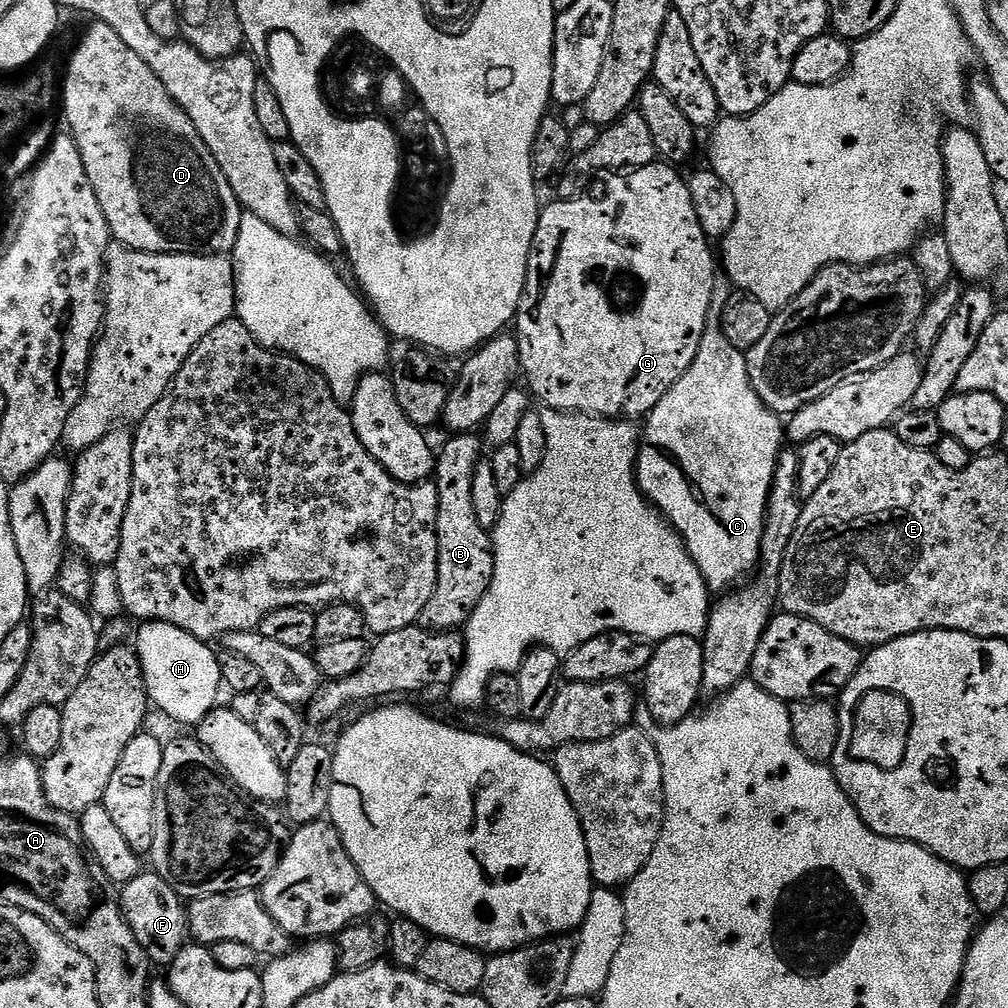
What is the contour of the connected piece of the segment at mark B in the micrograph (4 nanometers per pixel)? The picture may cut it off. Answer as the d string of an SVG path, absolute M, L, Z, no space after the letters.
M472 432L452 434L436 452L436 470L434 483L438 490L438 518L436 533L438 534L438 582L434 586L434 594L430 594L430 602L422 610L418 621L419 627L433 632L451 632L460 630L474 614L478 602L486 594L490 582L494 578L494 550L489 529L478 522L478 514L474 514L474 470L482 458L480 440Z

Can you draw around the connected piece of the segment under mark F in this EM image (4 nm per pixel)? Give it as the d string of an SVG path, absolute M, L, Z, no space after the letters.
M141 870L119 889L120 908L124 912L134 938L142 946L153 965L170 966L190 940L188 910L185 901L155 870Z

